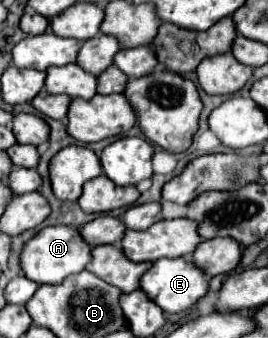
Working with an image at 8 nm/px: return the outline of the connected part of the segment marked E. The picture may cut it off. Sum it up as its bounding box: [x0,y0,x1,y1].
[141,258,209,312]

